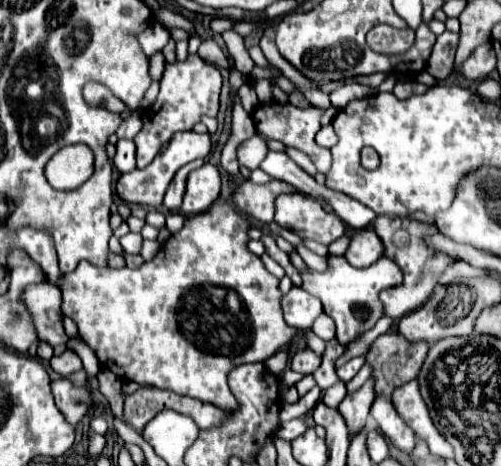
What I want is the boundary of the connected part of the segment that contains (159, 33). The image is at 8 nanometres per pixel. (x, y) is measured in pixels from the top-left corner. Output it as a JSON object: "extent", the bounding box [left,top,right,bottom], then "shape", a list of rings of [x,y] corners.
{"extent":[137,23,169,57],"shape":[[[153,23],[153,27],[149,27],[149,29],[145,29],[143,33],[137,35],[137,41],[139,41],[143,53],[145,53],[147,57],[153,57],[153,55],[155,55],[157,51],[161,51],[161,49],[165,47],[165,43],[169,41],[169,31],[167,31],[163,25]]]}

